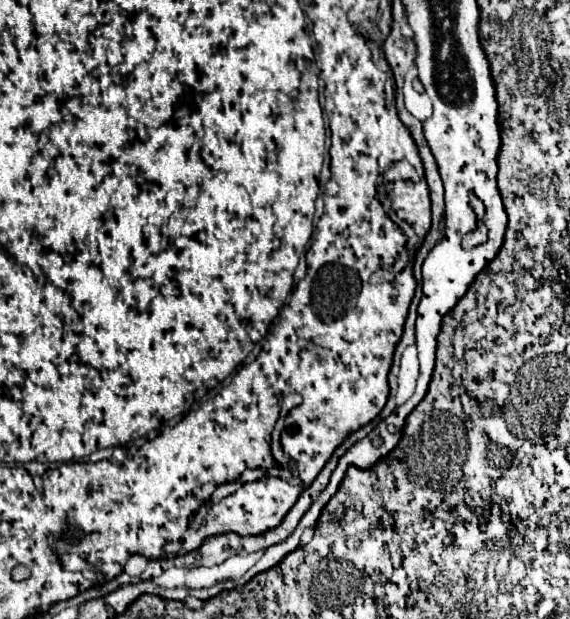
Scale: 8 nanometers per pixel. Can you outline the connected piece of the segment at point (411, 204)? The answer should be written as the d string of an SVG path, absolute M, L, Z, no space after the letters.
M424 177L418 183L394 181L388 193L392 193L392 209L396 215L410 223L418 237L424 237L430 229L430 197Z

